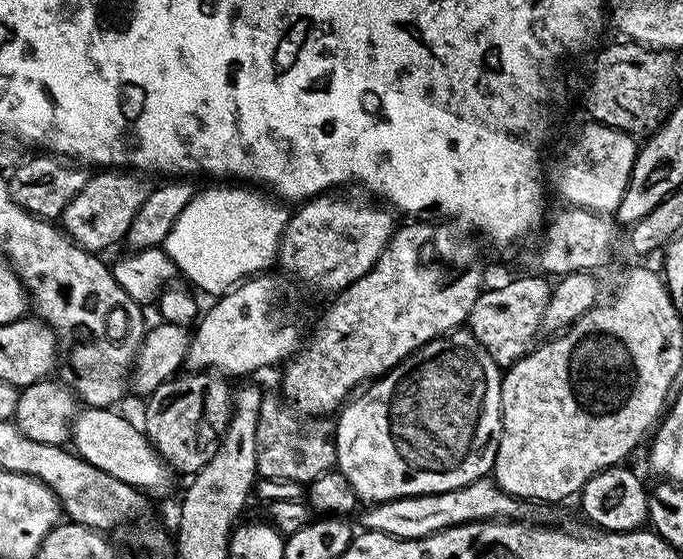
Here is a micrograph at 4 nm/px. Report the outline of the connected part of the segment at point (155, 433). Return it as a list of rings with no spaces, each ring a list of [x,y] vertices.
[[[192,370],[185,374],[177,374],[172,379],[160,384],[147,397],[148,405],[144,408],[144,424],[142,431],[152,444],[157,455],[164,461],[169,469],[177,468],[180,472],[199,473],[204,470],[218,450],[220,440],[227,430],[233,416],[233,393],[224,384],[219,375],[208,370]]]

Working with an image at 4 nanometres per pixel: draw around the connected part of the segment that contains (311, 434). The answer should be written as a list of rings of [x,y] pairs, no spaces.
[[[265,395],[261,402],[260,412],[257,413],[257,473],[265,481],[289,480],[305,486],[311,485],[311,480],[324,476],[328,471],[336,468],[336,441],[328,436],[315,424],[315,419],[305,418],[301,413],[293,410],[283,399]]]

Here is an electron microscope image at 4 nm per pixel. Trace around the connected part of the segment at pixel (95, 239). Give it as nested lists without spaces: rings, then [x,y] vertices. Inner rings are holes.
[[[100,170],[95,174],[89,175],[86,186],[78,190],[78,194],[58,220],[63,232],[79,248],[100,254],[103,253],[103,248],[108,248],[119,240],[121,243],[127,237],[138,210],[142,210],[146,202],[150,188],[139,180],[139,175],[128,170]]]

